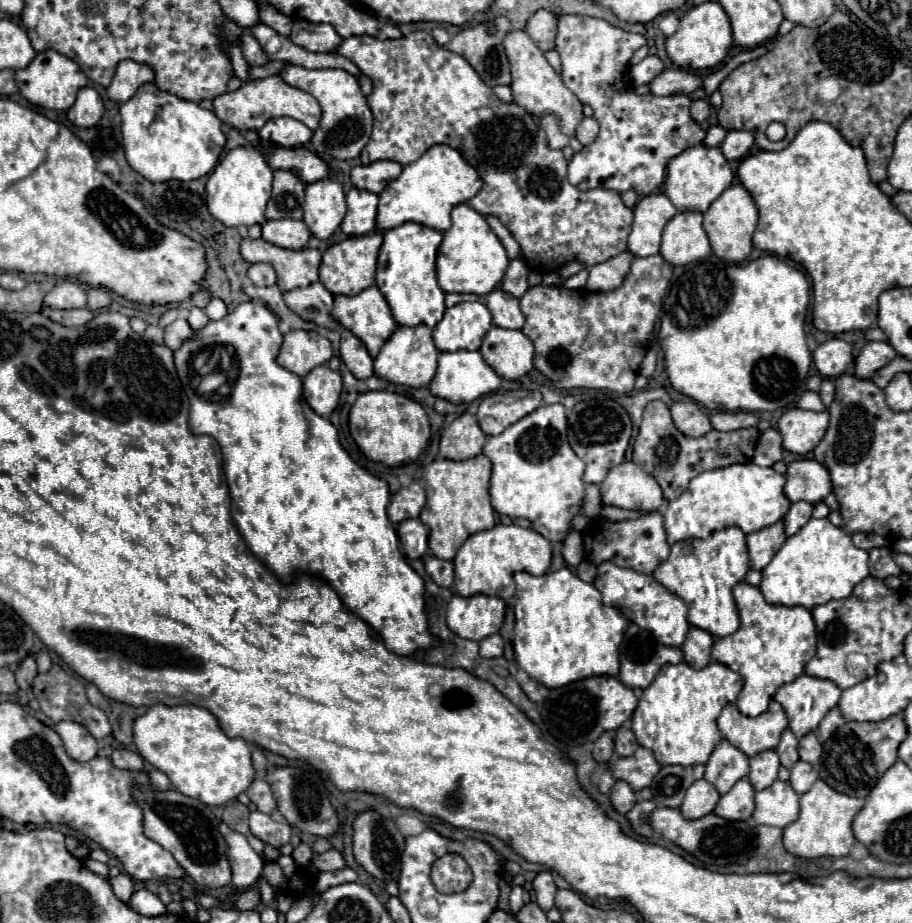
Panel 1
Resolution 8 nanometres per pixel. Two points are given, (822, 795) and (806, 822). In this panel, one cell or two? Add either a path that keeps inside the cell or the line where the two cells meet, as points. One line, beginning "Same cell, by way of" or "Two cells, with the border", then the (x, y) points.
Same cell, by way of (821, 814)

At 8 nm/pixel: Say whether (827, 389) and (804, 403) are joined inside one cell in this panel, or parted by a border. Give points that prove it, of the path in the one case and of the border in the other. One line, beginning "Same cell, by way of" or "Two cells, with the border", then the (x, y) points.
Two cells, with the border (818, 392), (818, 394), (821, 396), (821, 399), (823, 400), (823, 403), (828, 408)

